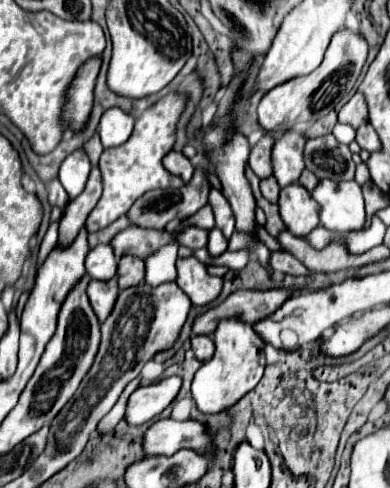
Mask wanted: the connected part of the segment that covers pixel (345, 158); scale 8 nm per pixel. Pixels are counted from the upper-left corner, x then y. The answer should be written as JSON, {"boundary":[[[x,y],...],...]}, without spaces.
{"boundary":[[[332,134],[306,142],[304,148],[306,168],[318,178],[354,180],[354,162],[348,146],[336,142]]]}

